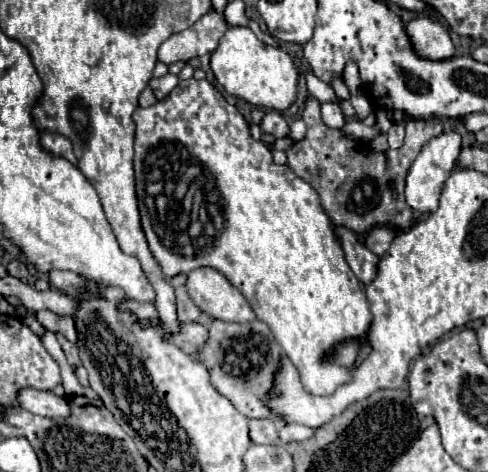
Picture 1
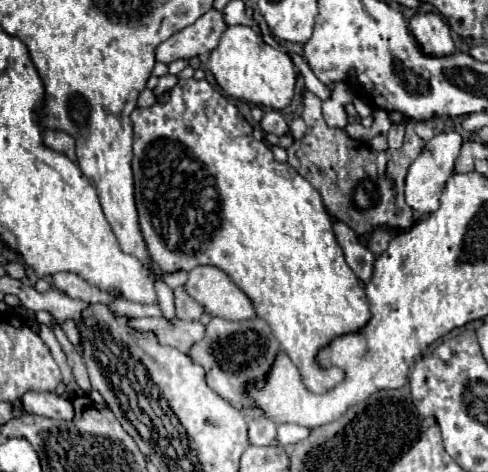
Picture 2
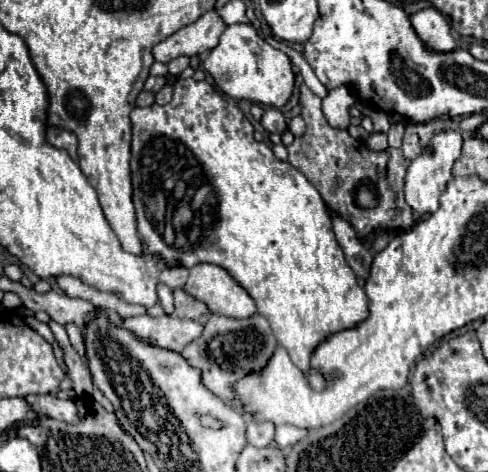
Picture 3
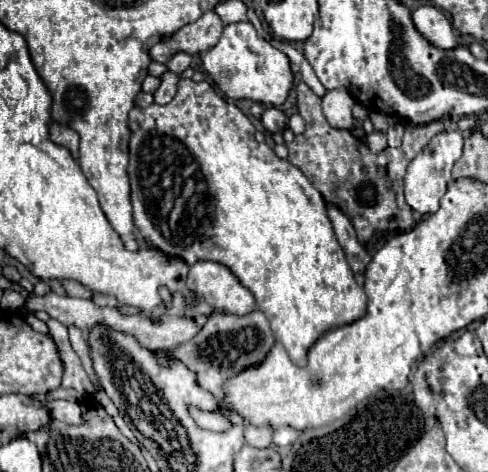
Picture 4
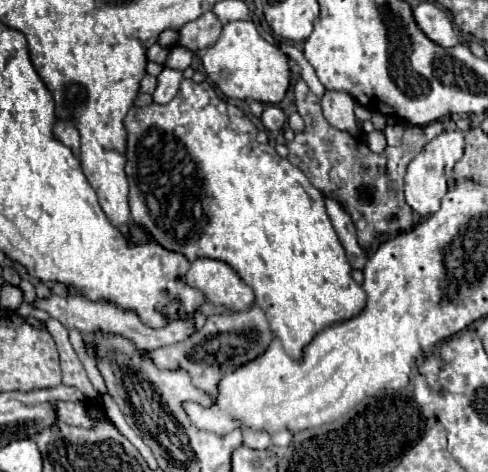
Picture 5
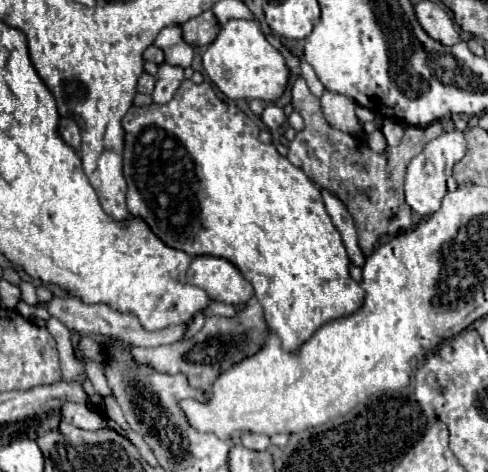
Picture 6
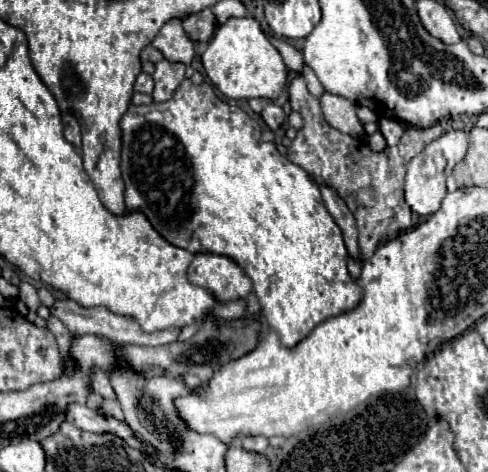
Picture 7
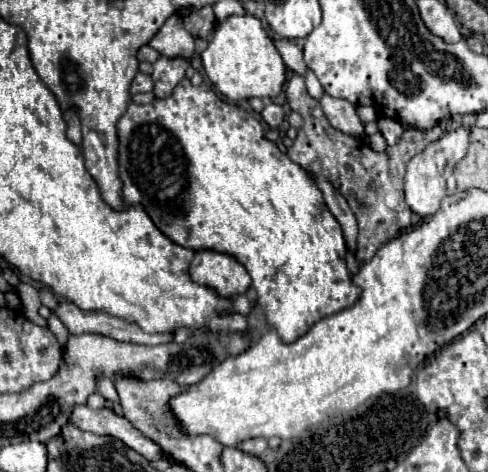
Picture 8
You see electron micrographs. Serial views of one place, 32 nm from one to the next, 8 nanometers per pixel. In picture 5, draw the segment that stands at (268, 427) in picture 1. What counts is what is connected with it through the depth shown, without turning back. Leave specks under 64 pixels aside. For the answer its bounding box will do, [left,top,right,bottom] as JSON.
[244,428,272,448]

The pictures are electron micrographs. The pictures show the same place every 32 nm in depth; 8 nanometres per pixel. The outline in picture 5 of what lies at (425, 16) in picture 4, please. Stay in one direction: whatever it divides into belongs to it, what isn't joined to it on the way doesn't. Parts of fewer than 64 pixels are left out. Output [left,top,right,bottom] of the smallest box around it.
[414,2,458,48]

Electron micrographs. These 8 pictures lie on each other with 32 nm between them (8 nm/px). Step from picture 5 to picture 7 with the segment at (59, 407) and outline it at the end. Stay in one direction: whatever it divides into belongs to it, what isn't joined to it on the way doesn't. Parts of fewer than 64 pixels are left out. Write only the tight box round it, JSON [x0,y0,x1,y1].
[66,404,152,454]

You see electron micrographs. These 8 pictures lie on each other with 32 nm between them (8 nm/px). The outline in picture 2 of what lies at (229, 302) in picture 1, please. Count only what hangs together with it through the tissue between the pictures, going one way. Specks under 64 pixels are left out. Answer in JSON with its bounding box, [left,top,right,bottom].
[186,266,256,320]

